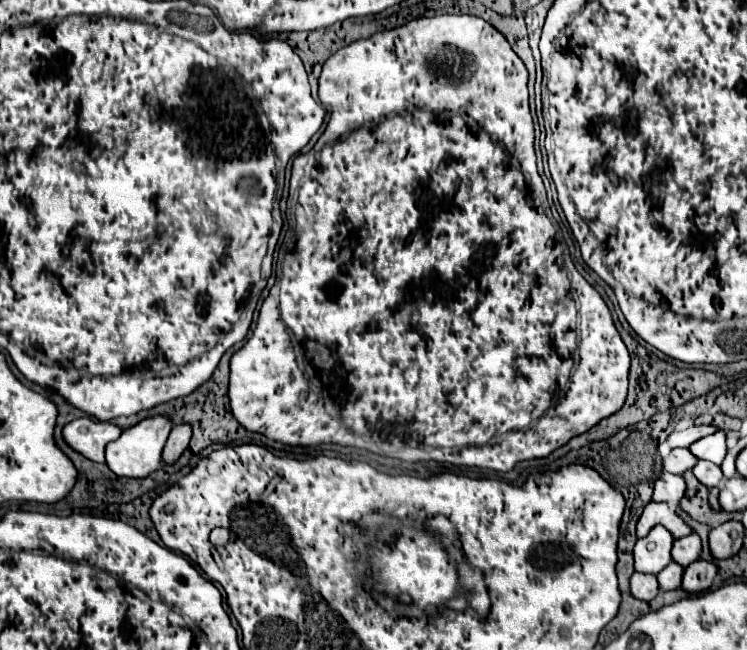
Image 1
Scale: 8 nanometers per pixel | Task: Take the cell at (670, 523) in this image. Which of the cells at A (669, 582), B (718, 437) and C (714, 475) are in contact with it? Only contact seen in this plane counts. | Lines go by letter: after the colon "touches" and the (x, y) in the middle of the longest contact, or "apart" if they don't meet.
A: apart
B: apart
C: apart

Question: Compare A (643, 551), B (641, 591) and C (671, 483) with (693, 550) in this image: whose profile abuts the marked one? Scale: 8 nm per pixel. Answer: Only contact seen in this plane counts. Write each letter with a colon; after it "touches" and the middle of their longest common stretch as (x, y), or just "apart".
A: touches (670, 549)
B: apart
C: apart

